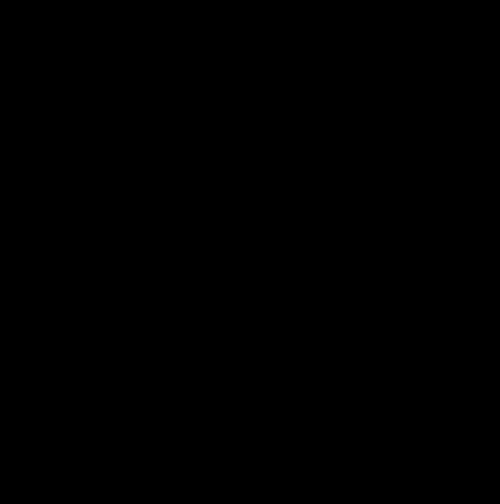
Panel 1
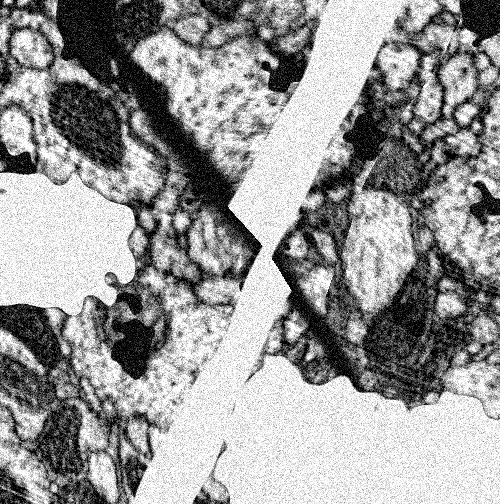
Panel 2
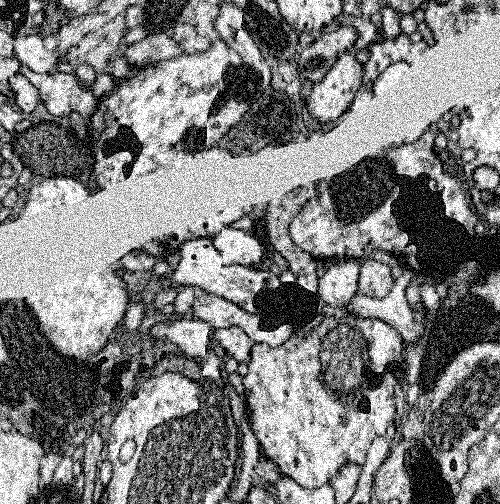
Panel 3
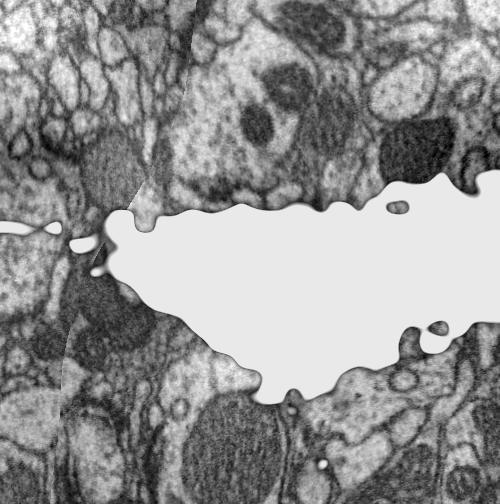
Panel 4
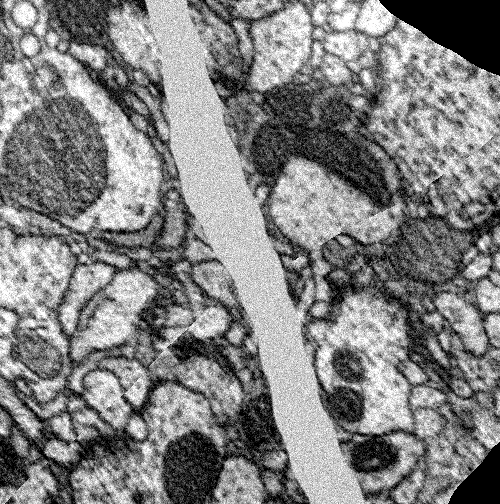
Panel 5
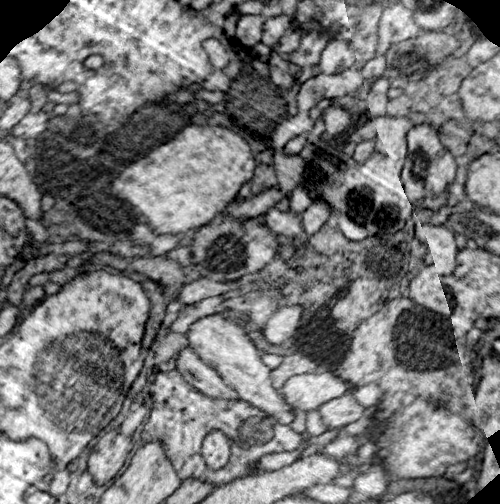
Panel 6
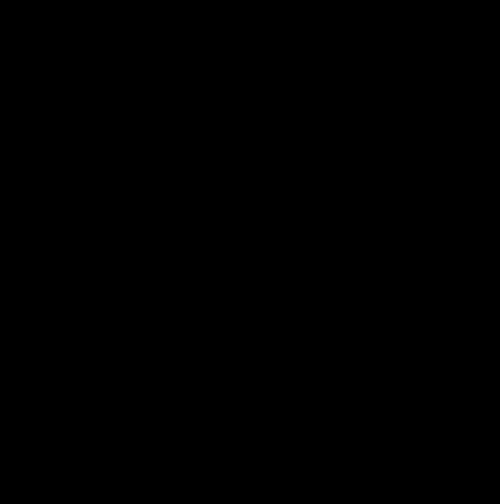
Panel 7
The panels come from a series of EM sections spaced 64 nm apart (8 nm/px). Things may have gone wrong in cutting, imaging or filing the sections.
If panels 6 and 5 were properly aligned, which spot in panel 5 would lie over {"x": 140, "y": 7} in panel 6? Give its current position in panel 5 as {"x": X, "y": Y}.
{"x": 472, "y": 142}

